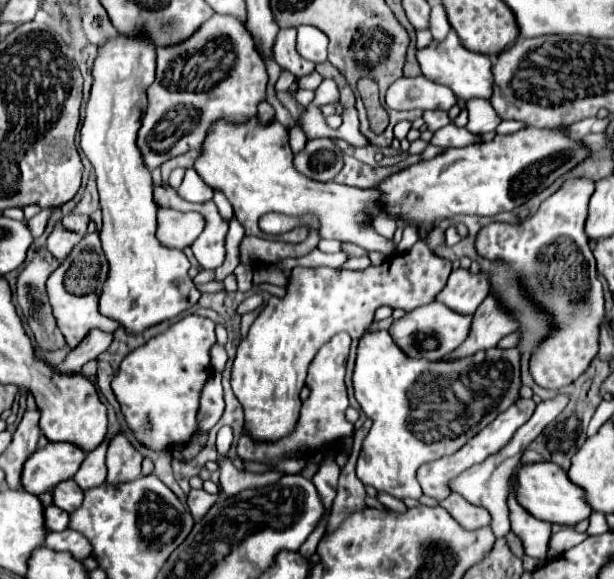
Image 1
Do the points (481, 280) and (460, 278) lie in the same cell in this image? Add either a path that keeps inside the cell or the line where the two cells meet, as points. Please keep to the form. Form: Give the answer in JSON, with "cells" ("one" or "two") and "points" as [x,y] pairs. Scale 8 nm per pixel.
{"cells":"one","points":[[480,288]]}

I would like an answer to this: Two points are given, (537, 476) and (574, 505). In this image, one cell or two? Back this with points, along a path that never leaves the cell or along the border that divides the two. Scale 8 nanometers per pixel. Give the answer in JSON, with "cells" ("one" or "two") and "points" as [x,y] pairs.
{"cells":"one","points":[[555,490]]}

